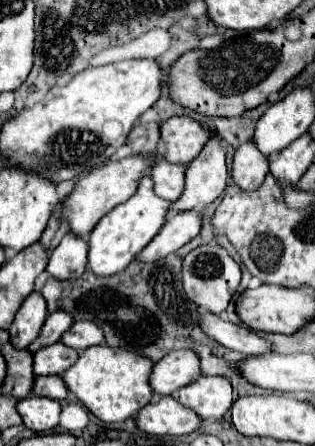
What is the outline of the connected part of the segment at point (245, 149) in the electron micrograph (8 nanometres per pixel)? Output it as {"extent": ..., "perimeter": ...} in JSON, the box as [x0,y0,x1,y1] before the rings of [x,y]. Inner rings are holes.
{"extent":[232,141,268,191],"perimeter":[[[248,141],[238,147],[234,155],[232,177],[244,191],[256,191],[264,177],[268,175],[268,157],[260,153],[254,141]]]}

